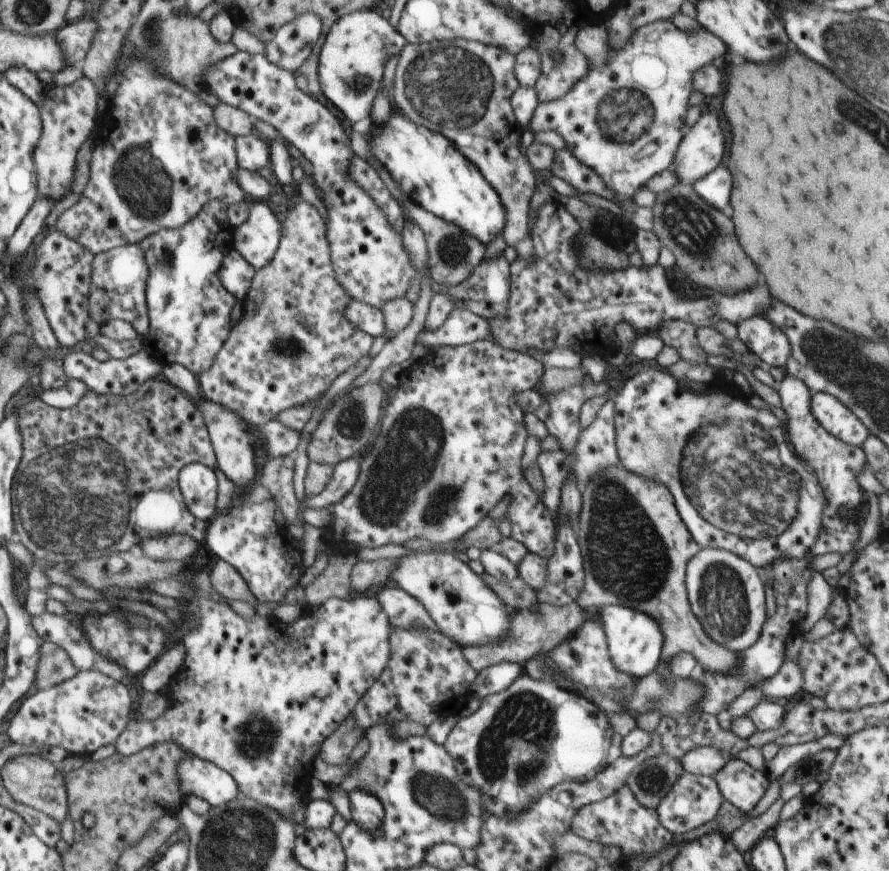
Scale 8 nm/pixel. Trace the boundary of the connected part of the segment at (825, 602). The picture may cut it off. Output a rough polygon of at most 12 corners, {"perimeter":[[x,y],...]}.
{"perimeter":[[814,572],[808,587],[805,634],[824,617],[835,598],[833,588]]}

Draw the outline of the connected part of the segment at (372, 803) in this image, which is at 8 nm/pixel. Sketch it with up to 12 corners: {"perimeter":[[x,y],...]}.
{"perimeter":[[368,791],[348,795],[353,822],[378,835],[383,804]]}

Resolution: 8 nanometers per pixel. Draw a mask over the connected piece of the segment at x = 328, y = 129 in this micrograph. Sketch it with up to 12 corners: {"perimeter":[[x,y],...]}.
{"perimeter":[[262,52],[205,90],[276,128],[312,163],[337,281],[380,309],[417,270],[347,172],[338,119]]}

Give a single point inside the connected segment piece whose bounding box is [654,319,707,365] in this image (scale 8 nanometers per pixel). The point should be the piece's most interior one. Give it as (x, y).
(681, 335)

